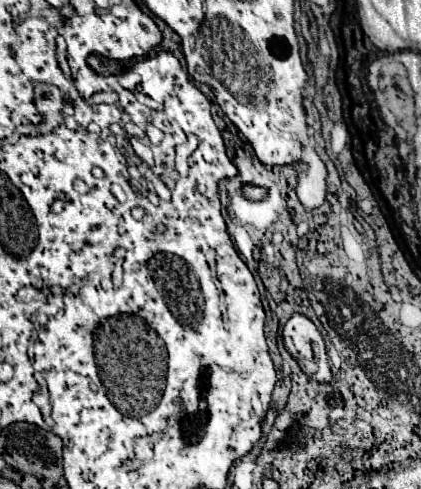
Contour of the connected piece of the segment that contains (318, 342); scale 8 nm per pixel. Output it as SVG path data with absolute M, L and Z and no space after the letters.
M293 313L285 323L283 343L307 377L315 379L317 383L331 381L325 341L309 317L301 313Z

